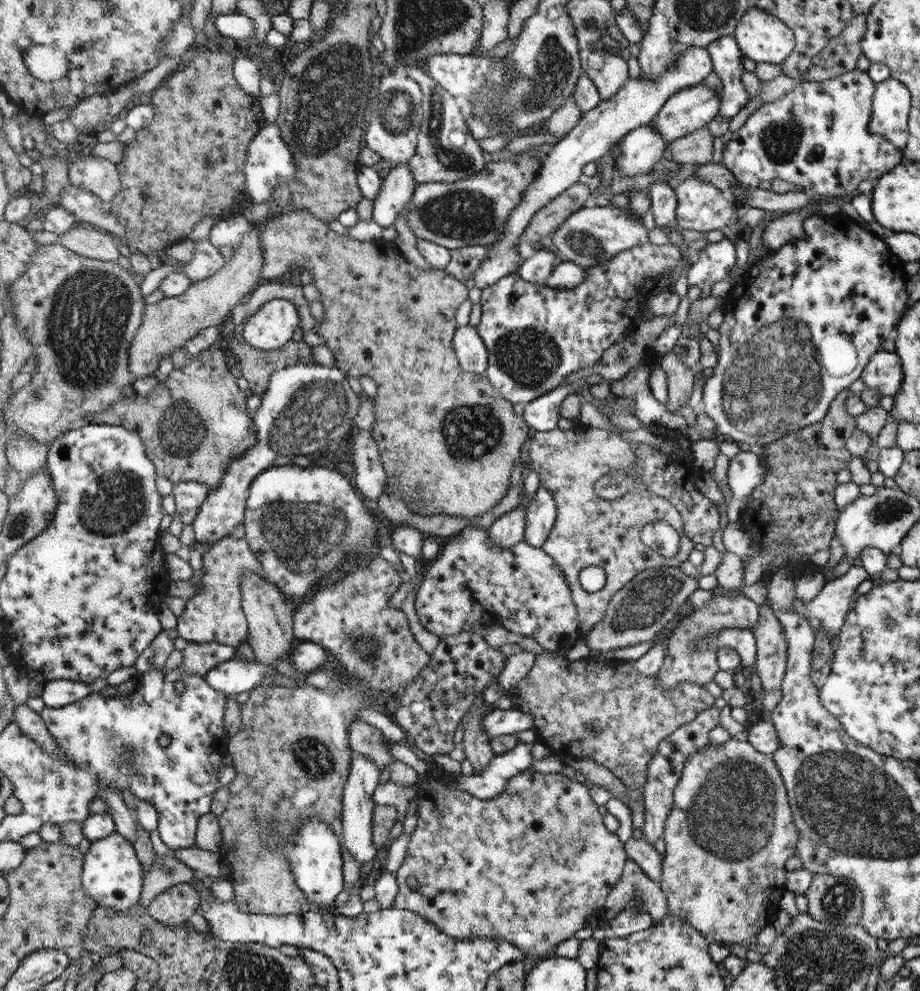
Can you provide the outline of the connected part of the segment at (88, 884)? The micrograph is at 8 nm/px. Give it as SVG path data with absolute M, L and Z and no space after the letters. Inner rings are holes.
M116 832L90 845L83 858L80 884L97 905L116 911L128 910L136 905L140 898L140 890L143 890L142 868L136 855L132 842Z

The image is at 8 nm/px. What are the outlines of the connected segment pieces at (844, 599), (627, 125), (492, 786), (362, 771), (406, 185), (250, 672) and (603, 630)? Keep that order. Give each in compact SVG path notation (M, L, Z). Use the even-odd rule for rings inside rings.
M851 566L842 576L826 582L818 595L804 603L796 599L795 607L804 616L818 618L834 642L839 630L845 624L846 614L851 609L852 596L858 585L870 578L861 566Z
M691 46L675 60L675 64L671 64L665 70L665 74L657 76L656 79L629 79L613 99L601 100L596 108L583 113L578 124L563 139L552 145L543 161L539 176L535 176L535 182L527 188L519 206L513 210L511 218L504 225L502 237L498 242L486 246L491 255L475 272L474 286L482 290L492 284L497 284L503 276L518 272L520 263L523 262L523 258L518 252L519 238L528 228L530 219L535 215L535 212L546 206L574 183L583 180L583 168L609 153L613 145L631 130L648 125L668 98L686 88L704 83L706 76L712 71L713 62L708 50Z
M518 743L512 750L495 755L482 772L470 776L460 774L449 782L482 800L494 798L505 789L510 778L532 767L532 749L528 743Z
M355 751L352 755L351 772L348 775L347 783L343 790L343 812L341 815L343 826L343 837L345 847L350 854L367 869L373 860L378 856L378 850L374 845L374 814L375 788L379 786L380 768L361 752Z
M398 162L384 179L384 186L372 202L372 219L382 228L394 225L397 214L411 201L417 187L409 162Z
M236 658L218 664L205 674L212 688L228 694L251 691L262 682L267 665Z
M648 568L636 574L610 599L607 611L598 624L587 633L586 644L602 654L648 642L676 616L676 612L695 590L698 579L686 576L679 568Z

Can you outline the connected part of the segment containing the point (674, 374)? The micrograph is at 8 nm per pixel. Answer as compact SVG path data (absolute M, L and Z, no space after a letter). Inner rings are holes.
M671 351L661 356L661 368L666 372L668 398L666 410L680 415L680 408L689 403L695 380L694 370L681 363L680 359Z

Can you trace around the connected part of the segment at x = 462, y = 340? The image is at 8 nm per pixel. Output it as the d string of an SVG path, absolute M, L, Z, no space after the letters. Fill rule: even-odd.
M464 325L456 329L454 336L455 352L459 364L468 372L481 376L489 367L490 353L483 337L475 326Z

